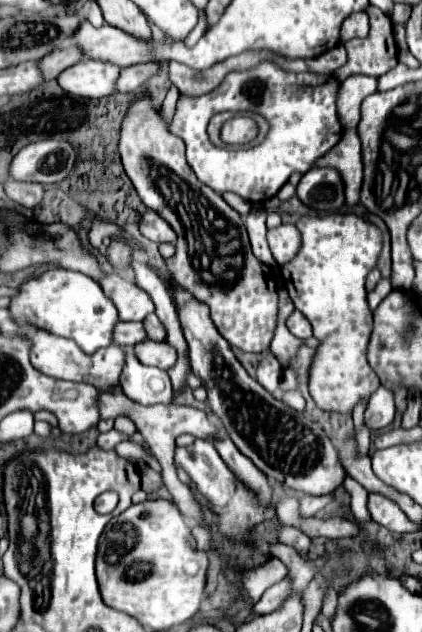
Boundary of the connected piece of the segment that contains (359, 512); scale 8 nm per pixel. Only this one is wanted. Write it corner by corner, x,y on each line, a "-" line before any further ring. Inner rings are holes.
346,476
346,480
344,480
342,486
344,486
346,492
350,494
350,508
352,508
354,516
356,516
356,520
358,520
358,522
364,522
364,524
370,522
372,516
370,516
370,512
366,510
366,498
368,498
368,492
366,492
356,480
352,480
350,476

